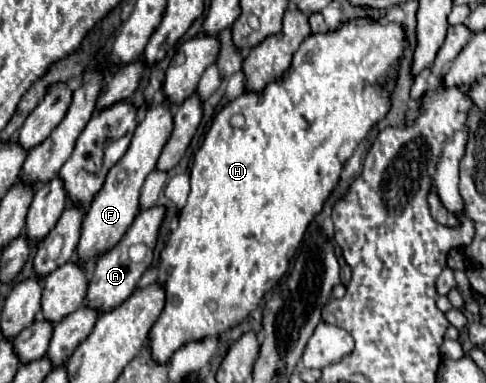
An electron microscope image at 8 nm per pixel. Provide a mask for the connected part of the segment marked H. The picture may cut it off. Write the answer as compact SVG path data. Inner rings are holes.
M349 21L341 27L341 31L309 35L301 43L301 47L297 49L291 67L287 69L287 73L281 79L269 83L261 93L243 93L241 97L237 97L233 103L227 103L217 113L209 133L205 135L203 145L199 147L199 151L195 153L195 159L193 159L191 191L187 197L187 205L179 213L177 229L169 233L165 247L161 249L161 263L159 263L157 281L161 281L159 285L165 289L165 307L163 307L159 319L155 321L155 325L151 327L149 341L147 341L147 345L151 347L151 359L155 363L159 363L159 365L167 363L177 349L181 349L183 345L187 345L191 341L201 341L207 337L221 337L229 329L237 327L259 305L263 295L269 289L273 289L277 285L277 281L285 275L285 271L289 269L289 261L293 259L297 247L301 245L301 239L303 239L309 223L323 209L325 199L335 189L339 175L341 175L341 163L355 153L357 145L367 137L369 129L377 121L381 121L385 117L385 113L389 111L389 93L395 85L397 65L399 65L399 57L403 53L403 47L405 47L405 33L403 33L401 25L397 25L397 23L379 25L377 21L371 21L371 23L365 23L359 27L353 21ZM237 115L243 117L243 125L239 125L239 127L235 127L235 123L233 123L233 119Z

